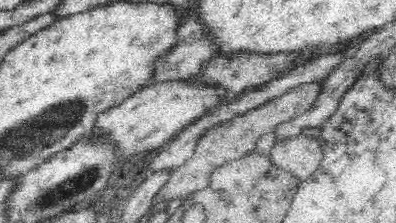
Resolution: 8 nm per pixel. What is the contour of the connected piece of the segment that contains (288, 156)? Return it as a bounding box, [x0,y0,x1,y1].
[267,134,322,179]

